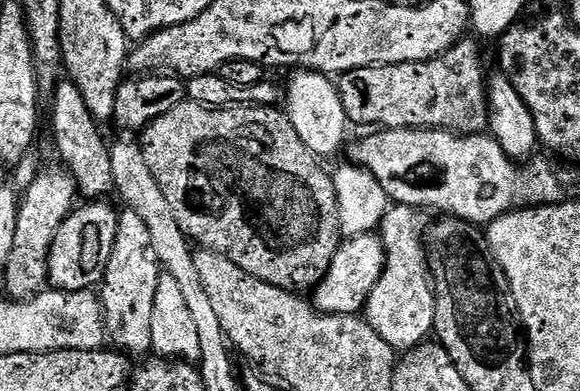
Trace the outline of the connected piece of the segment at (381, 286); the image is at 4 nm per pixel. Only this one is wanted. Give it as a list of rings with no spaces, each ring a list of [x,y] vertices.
[[[394,204],[386,213],[383,220],[381,220],[379,226],[379,236],[381,238],[382,243],[385,244],[385,270],[383,271],[383,275],[379,279],[379,283],[375,287],[375,291],[371,293],[369,296],[368,303],[365,304],[363,310],[363,317],[366,321],[374,328],[376,336],[386,341],[387,344],[390,345],[393,349],[401,349],[400,351],[408,351],[410,349],[416,349],[418,345],[422,344],[426,340],[425,336],[430,336],[433,333],[433,324],[435,323],[435,319],[437,318],[437,294],[435,292],[435,286],[431,280],[431,274],[429,271],[429,258],[427,256],[427,245],[423,240],[421,242],[421,221],[417,218],[419,215],[418,210],[411,206],[407,205],[398,205]]]

